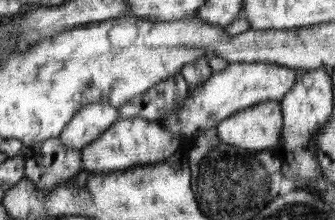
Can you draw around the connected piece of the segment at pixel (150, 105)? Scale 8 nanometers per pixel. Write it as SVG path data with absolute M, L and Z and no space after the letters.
M179 74L165 82L159 83L143 95L135 97L118 109L120 117L141 117L151 122L165 118L165 114L173 112L187 95L187 83Z

